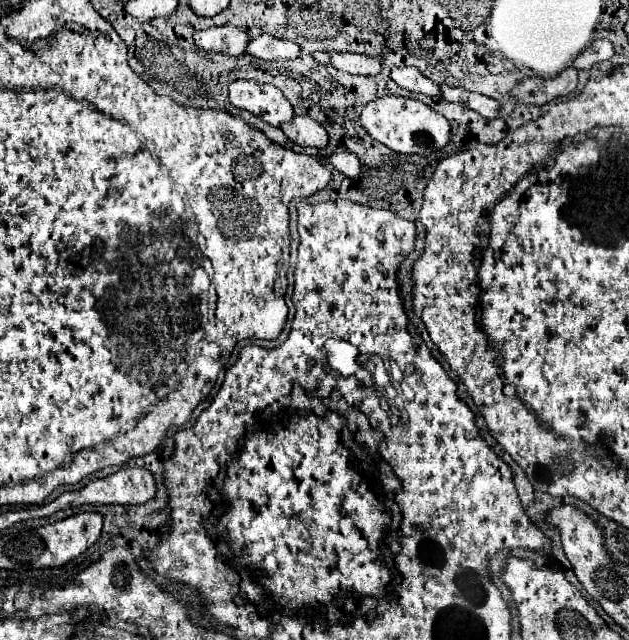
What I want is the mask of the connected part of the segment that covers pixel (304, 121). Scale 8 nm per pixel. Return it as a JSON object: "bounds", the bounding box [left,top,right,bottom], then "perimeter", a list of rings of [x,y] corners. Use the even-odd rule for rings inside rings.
{"bounds":[281,116,329,148],"perimeter":[[[295,116],[293,120],[281,124],[281,130],[291,142],[299,146],[323,148],[327,146],[327,140],[329,140],[325,128],[319,122],[311,120],[309,116]]]}

